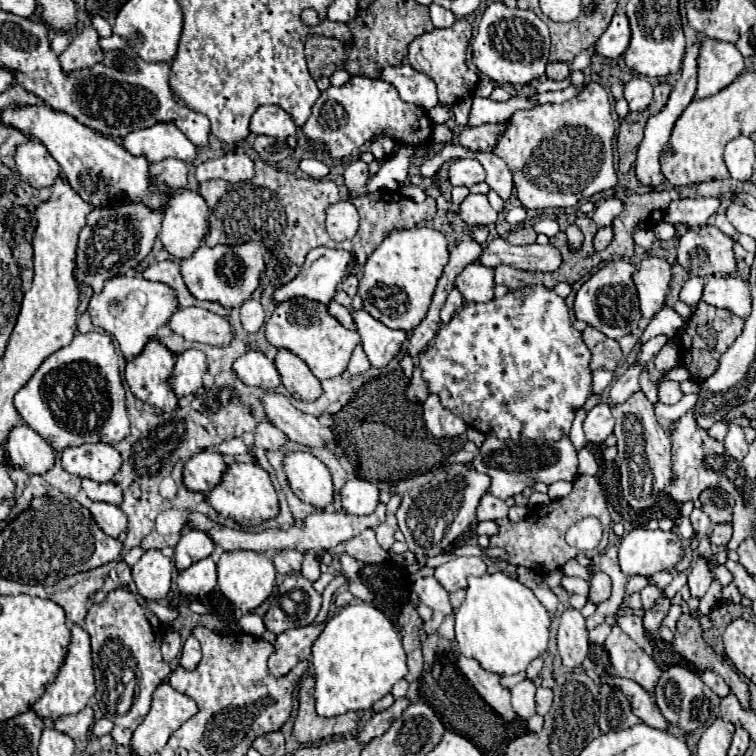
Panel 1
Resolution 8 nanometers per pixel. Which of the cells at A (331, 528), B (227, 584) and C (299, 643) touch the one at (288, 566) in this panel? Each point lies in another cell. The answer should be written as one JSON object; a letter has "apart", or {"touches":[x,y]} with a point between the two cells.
{"A":{"touches":[288,548]},"B":{"touches":[273,564]},"C":"apart"}

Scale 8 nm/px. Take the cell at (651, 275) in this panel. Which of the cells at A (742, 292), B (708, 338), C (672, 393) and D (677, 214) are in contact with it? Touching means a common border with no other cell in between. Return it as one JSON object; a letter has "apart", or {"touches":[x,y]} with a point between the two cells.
{"A":"apart","B":"apart","C":"apart","D":"apart"}

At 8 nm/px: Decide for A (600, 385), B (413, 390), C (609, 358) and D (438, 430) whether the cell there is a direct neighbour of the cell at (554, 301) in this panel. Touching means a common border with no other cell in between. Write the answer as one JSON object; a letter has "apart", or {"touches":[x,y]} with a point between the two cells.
{"A":{"touches":[591,382]},"B":{"touches":[423,380]},"C":{"touches":[589,351]},"D":{"touches":[449,409]}}

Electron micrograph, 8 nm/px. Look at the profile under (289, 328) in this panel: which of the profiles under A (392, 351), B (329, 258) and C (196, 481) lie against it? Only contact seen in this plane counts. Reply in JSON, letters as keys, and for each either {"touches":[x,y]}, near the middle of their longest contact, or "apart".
{"A":{"touches":[359,336]},"B":{"touches":[302,297]},"C":"apart"}

